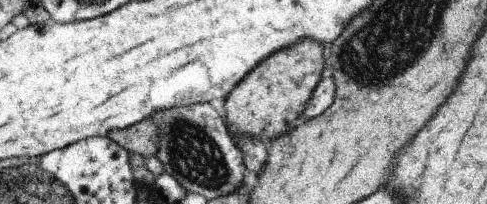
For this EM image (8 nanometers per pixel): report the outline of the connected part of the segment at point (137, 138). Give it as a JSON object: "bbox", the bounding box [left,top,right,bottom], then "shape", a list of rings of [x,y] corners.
{"bbox":[106,118,159,158],"shape":[[[146,118],[133,124],[133,126],[129,126],[129,128],[108,132],[106,137],[128,153],[135,153],[143,158],[151,158],[157,152],[157,142],[159,142],[157,132],[159,132],[157,124],[150,118]]]}

